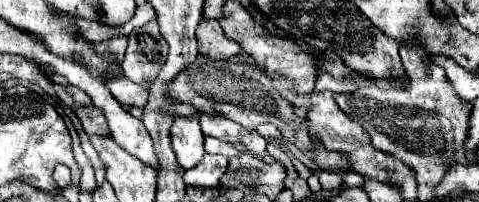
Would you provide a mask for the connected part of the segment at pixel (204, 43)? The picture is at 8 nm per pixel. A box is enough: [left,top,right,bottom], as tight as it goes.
[196,18,242,60]

